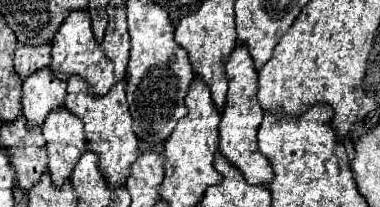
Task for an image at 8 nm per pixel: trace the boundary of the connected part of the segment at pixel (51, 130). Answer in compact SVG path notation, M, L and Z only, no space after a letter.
M66 106L50 112L44 126L44 140L48 148L48 170L54 178L54 184L60 186L74 170L78 156L86 150L86 136L82 130L82 118L70 114Z

